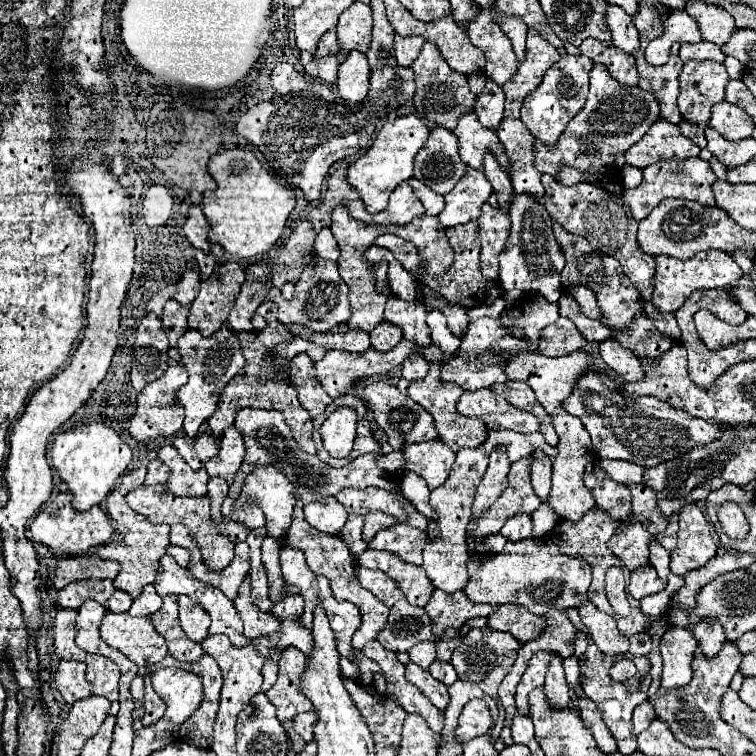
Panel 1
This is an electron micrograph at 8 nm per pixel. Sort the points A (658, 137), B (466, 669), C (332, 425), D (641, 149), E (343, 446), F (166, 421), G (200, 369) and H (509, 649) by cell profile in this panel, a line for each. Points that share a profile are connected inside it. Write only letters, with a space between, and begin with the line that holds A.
A D
B H
C E
F
G

